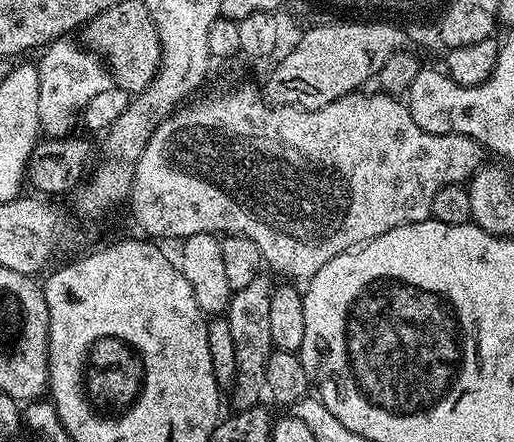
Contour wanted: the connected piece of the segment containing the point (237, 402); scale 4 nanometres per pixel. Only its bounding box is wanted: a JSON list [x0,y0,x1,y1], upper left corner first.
[226,276,274,410]

